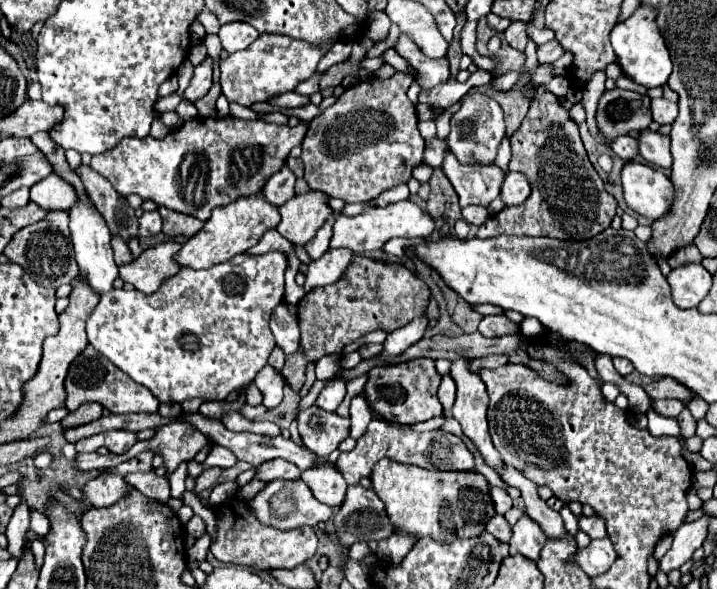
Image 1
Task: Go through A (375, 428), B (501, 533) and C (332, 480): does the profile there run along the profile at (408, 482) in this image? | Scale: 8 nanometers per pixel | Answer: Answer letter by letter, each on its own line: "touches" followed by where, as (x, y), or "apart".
A: touches (416, 466)
B: touches (488, 520)
C: apart

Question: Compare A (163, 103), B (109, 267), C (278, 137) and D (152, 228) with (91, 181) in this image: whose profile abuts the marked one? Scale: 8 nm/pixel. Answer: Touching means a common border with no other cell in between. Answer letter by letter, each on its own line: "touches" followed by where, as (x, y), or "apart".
A: apart
B: touches (101, 216)
C: touches (107, 180)
D: touches (137, 227)

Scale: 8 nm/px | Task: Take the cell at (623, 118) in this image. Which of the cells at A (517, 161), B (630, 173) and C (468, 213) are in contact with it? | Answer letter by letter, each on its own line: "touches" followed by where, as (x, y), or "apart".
A: apart
B: apart
C: apart

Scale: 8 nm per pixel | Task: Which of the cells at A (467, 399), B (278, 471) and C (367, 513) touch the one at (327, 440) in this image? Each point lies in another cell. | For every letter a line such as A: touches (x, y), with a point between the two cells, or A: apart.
A: apart
B: apart
C: apart

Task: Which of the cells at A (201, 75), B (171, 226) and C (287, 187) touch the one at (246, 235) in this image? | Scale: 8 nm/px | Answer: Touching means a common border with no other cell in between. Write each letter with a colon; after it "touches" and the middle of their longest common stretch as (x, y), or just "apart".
A: apart
B: touches (197, 232)
C: touches (269, 200)

